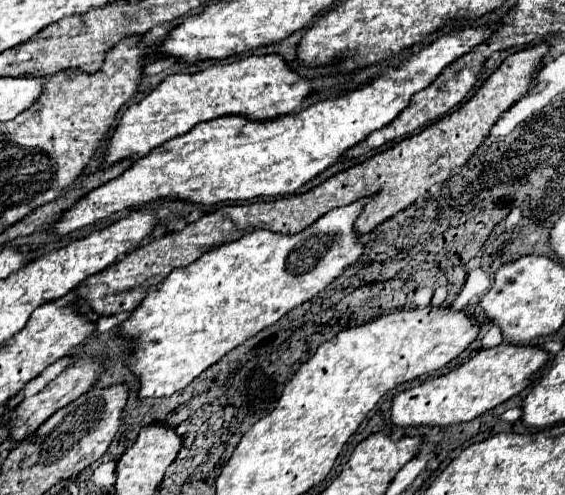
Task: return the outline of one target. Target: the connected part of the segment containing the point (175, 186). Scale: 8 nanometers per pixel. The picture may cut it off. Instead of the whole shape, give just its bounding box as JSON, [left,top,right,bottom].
[49,24,495,236]

